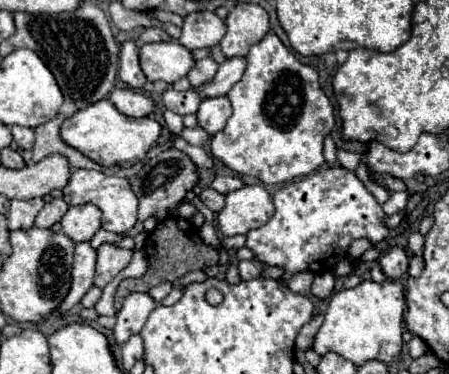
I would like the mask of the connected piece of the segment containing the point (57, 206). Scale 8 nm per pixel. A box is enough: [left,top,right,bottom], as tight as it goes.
[34,199,68,229]

